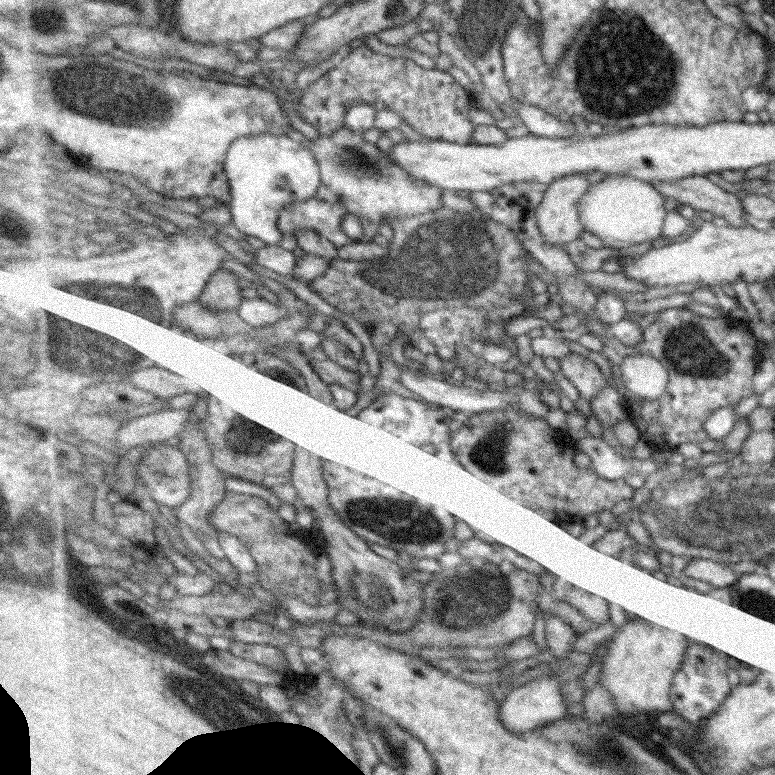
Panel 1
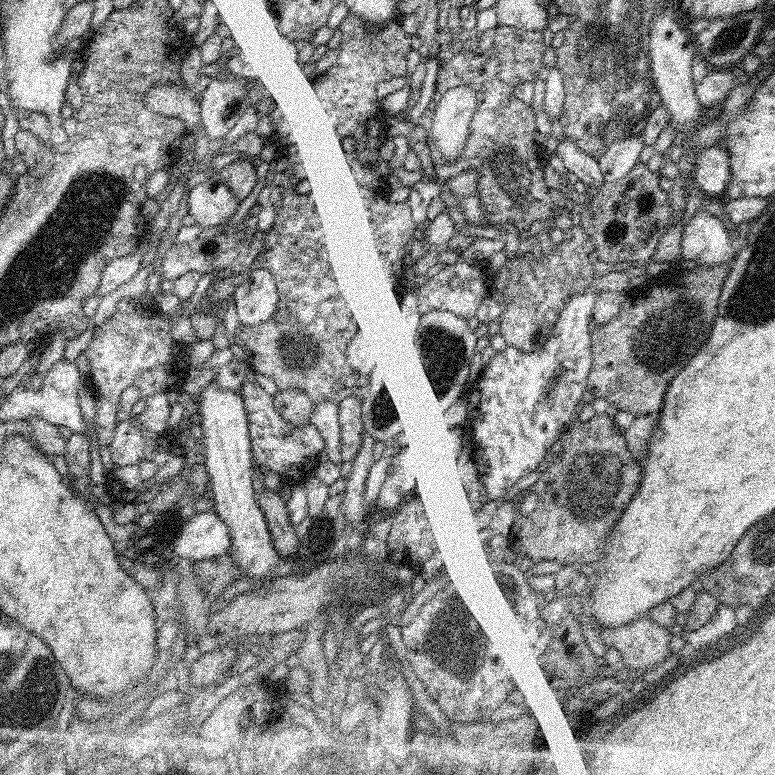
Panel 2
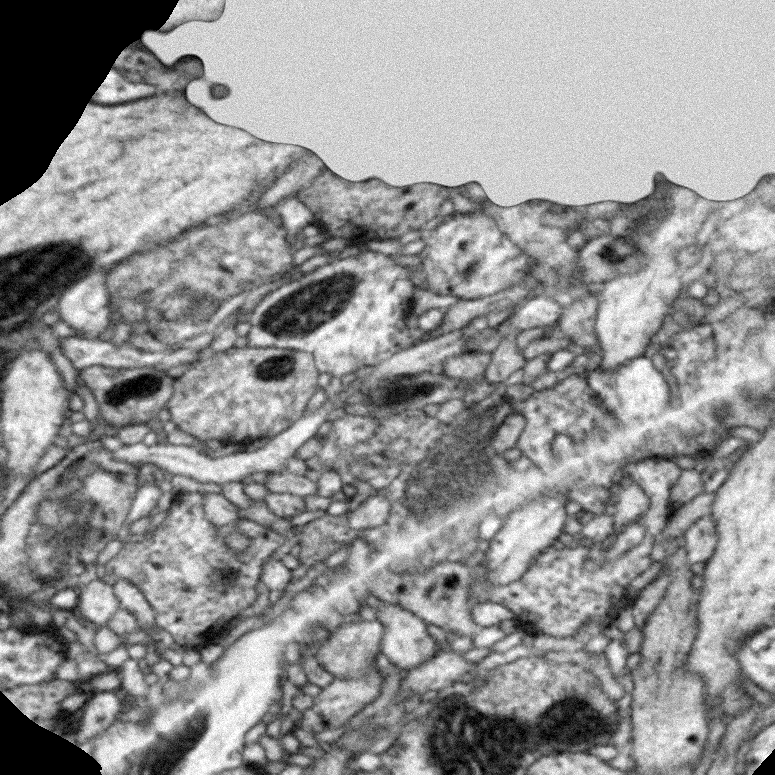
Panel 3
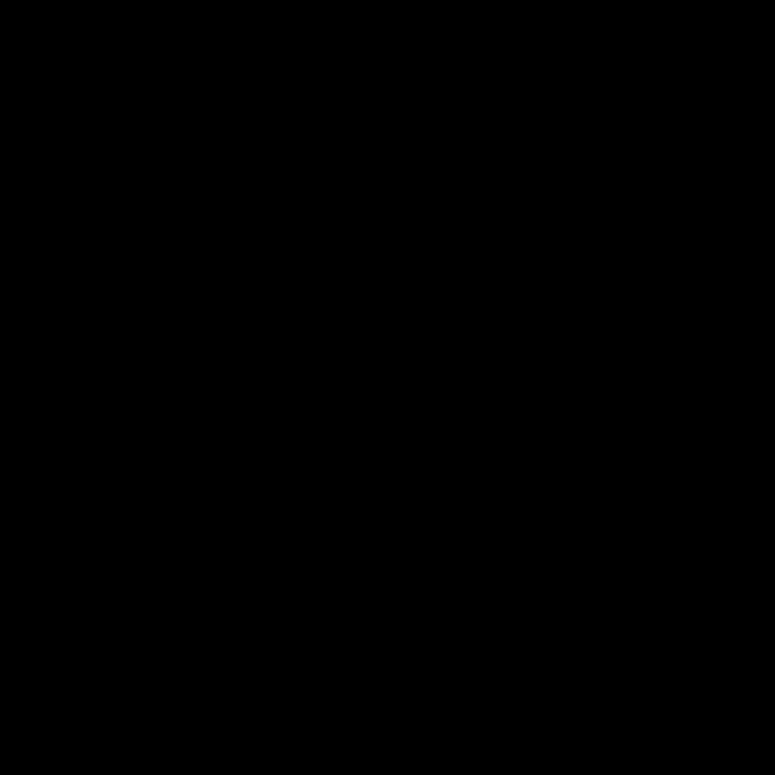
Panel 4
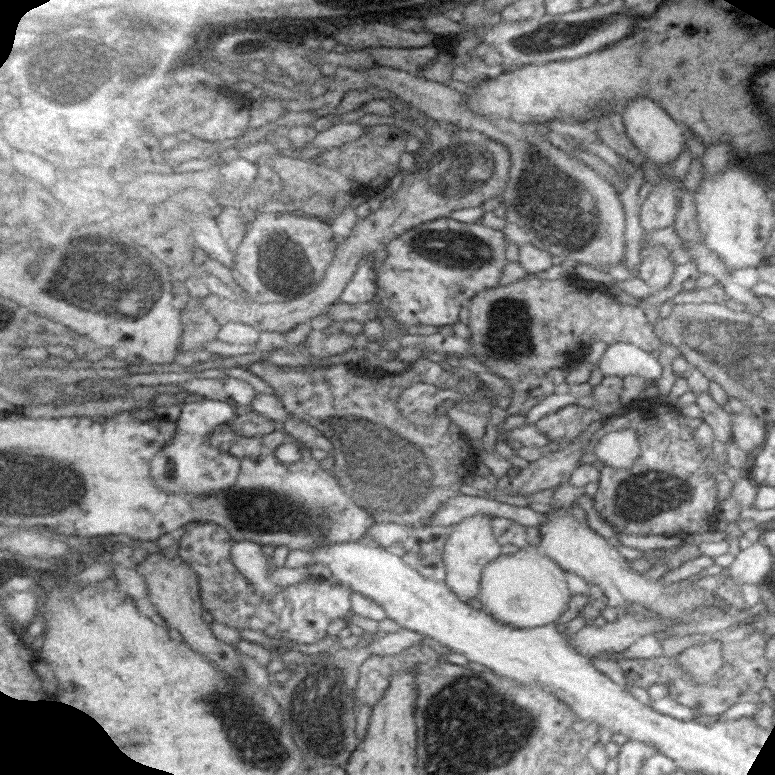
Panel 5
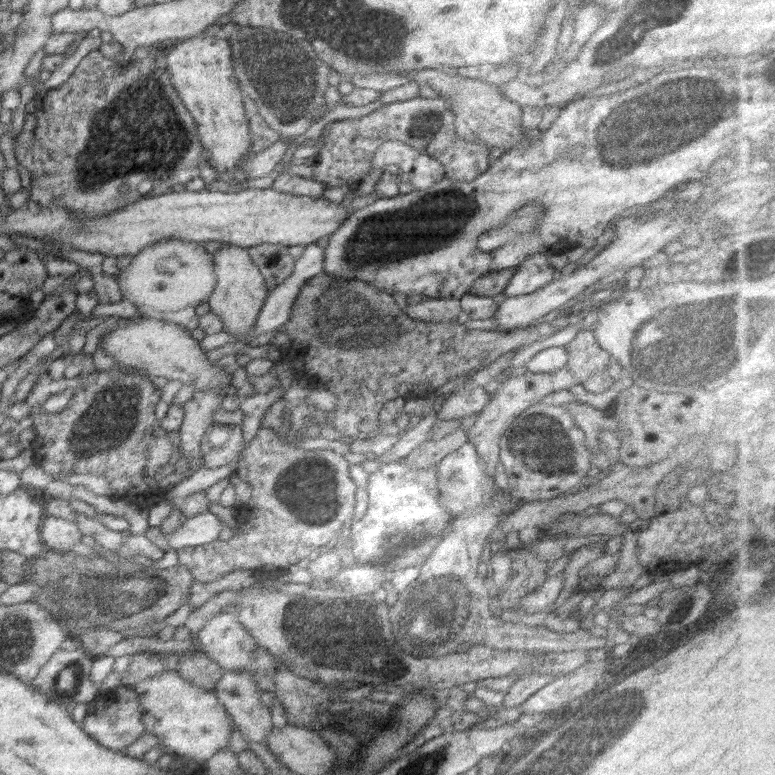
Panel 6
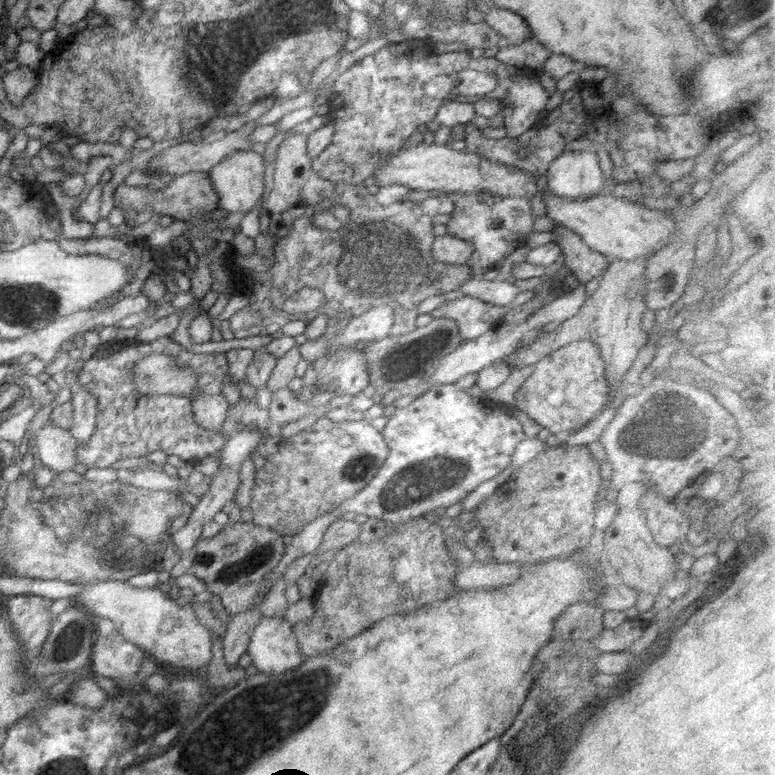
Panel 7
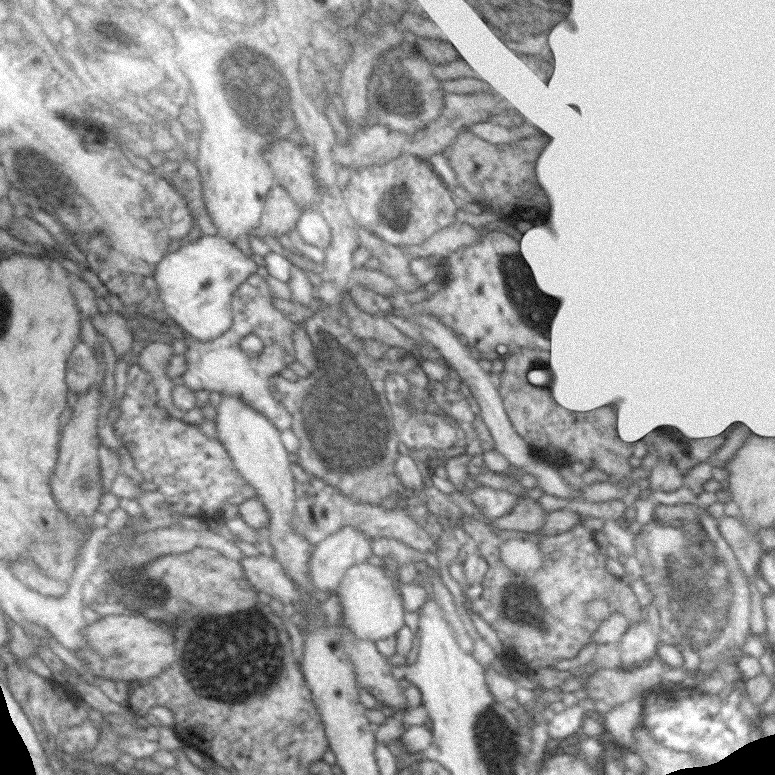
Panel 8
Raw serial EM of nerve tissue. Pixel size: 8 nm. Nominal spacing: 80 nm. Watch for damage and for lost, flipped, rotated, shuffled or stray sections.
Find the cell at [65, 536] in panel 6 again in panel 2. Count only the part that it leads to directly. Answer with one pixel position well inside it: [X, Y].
[526, 11]

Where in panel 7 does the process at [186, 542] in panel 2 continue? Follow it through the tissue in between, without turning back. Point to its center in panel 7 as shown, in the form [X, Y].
[576, 176]

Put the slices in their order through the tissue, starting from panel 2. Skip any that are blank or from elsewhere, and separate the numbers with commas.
2, 7, 3, 8, 1, 5, 6

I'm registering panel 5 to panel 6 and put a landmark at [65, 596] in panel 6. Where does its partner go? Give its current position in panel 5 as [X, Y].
[771, 368]

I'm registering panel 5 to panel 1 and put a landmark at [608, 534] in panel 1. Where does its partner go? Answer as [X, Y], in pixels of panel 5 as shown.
[652, 294]

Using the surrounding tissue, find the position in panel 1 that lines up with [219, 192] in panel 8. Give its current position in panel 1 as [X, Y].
[187, 238]

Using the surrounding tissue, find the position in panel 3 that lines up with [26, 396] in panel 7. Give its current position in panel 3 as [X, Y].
[118, 666]

